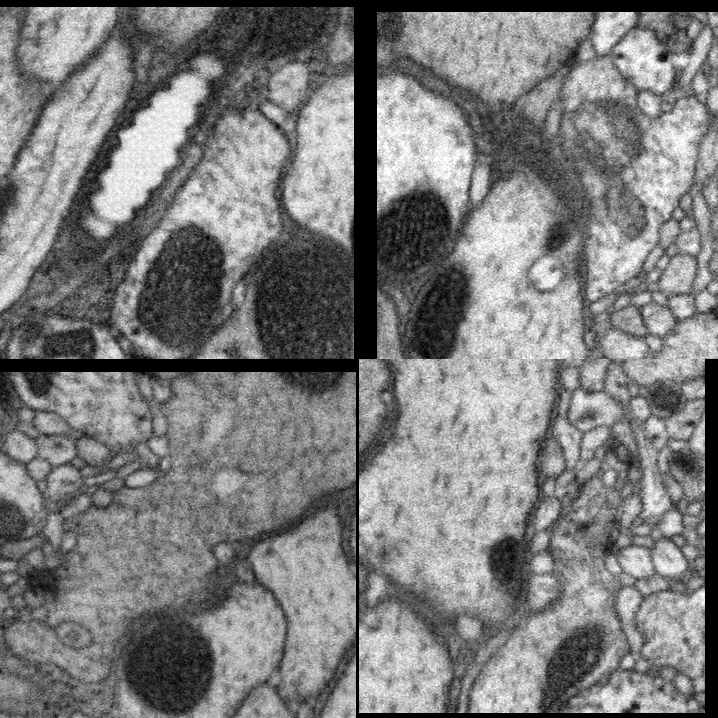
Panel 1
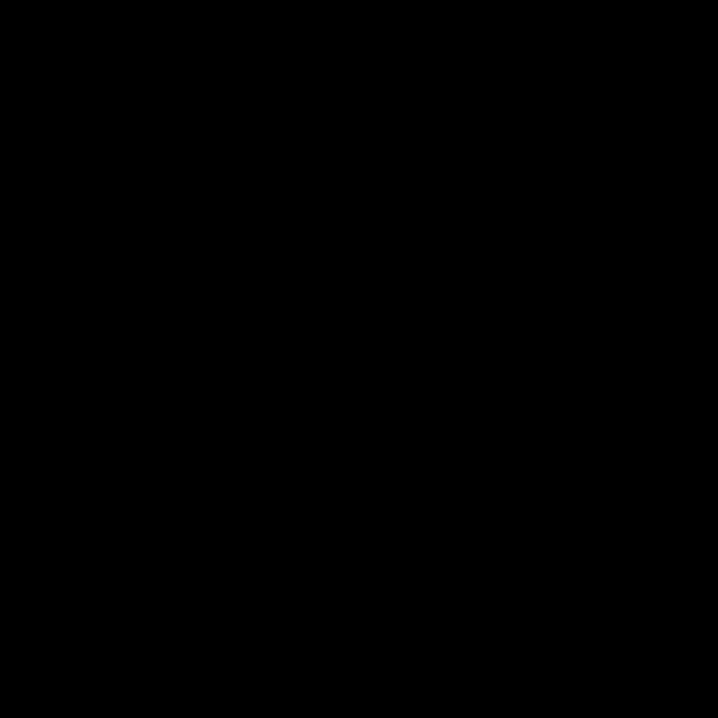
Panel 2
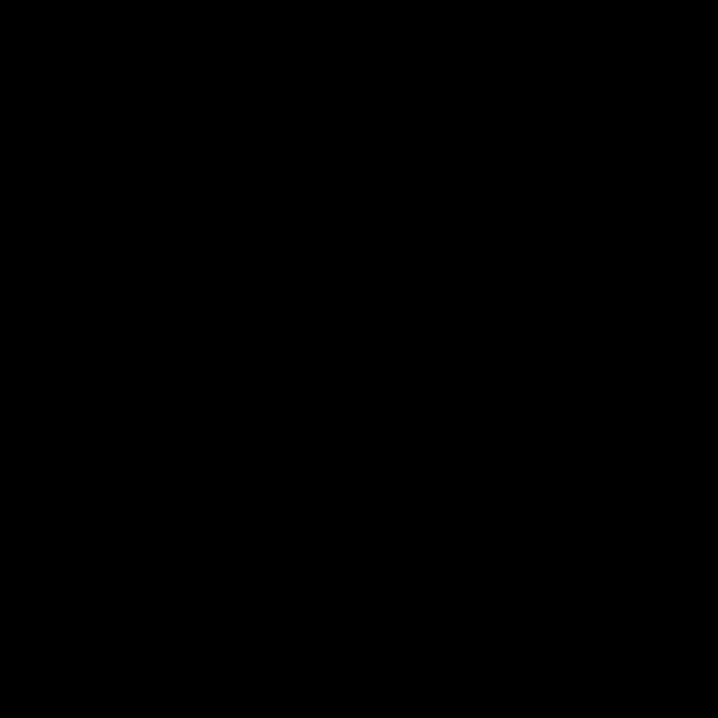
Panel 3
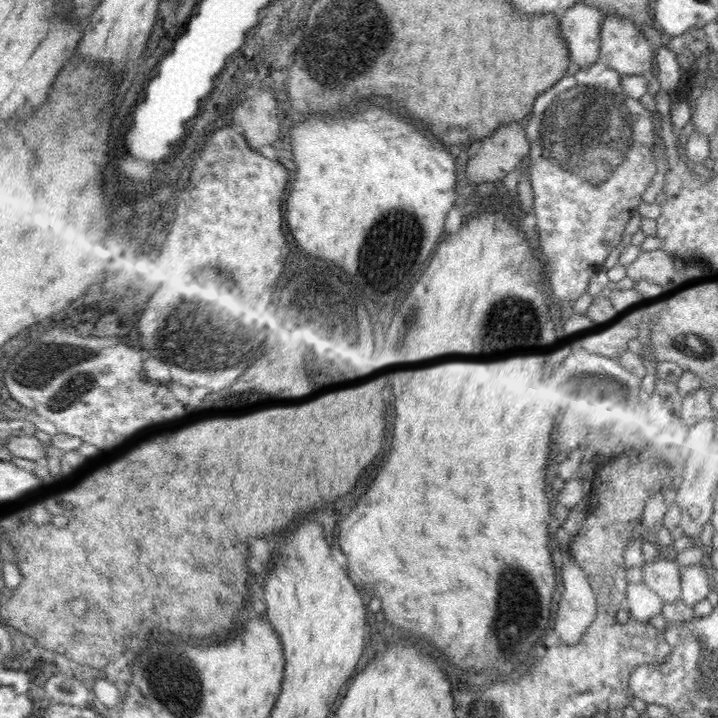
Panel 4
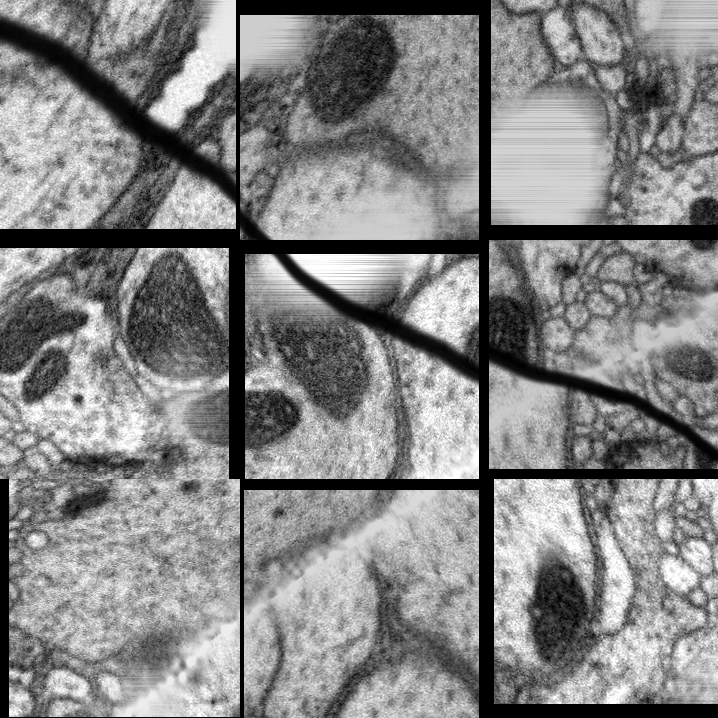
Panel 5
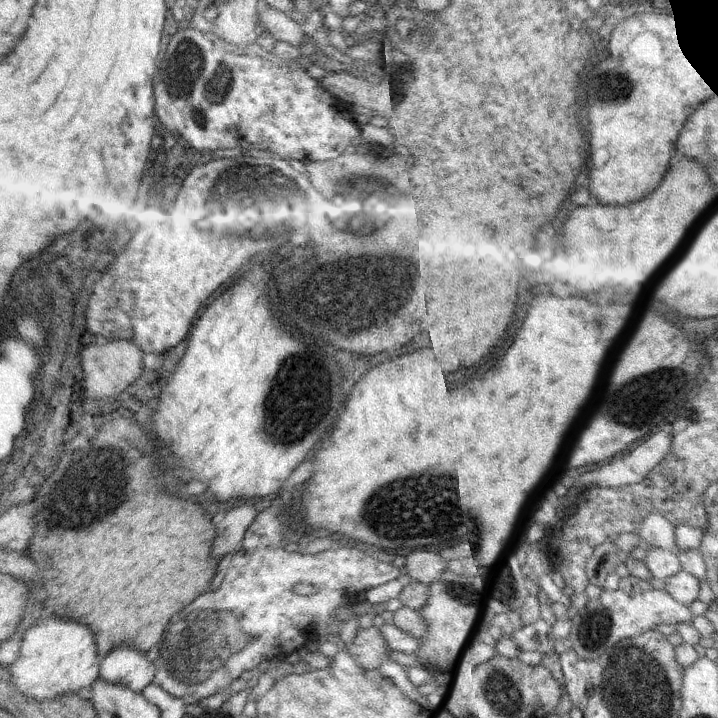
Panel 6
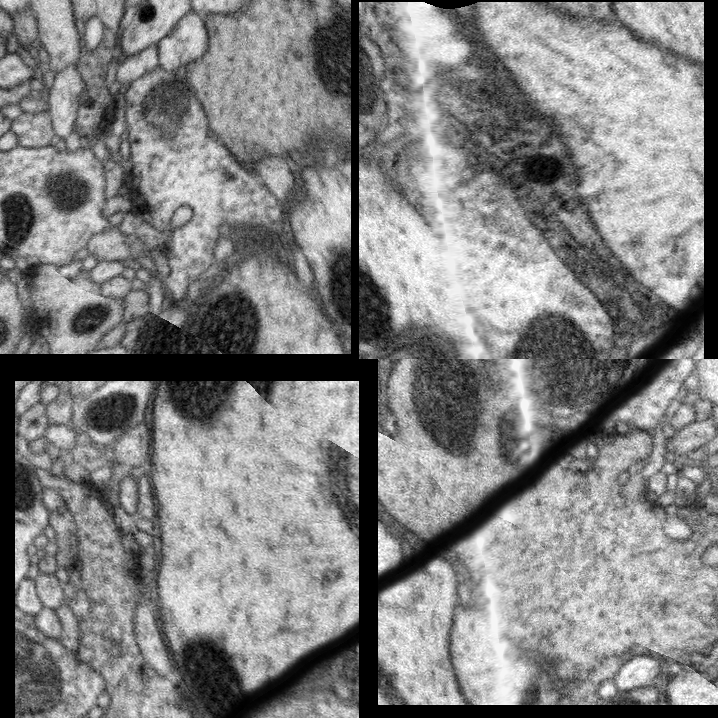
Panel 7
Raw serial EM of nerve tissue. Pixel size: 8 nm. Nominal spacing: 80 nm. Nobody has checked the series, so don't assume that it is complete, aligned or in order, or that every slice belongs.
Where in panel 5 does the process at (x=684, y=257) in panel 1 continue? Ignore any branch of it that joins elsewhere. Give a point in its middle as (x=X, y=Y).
(x=618, y=268)

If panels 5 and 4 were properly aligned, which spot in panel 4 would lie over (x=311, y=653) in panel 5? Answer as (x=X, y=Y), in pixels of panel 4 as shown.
(x=307, y=675)

